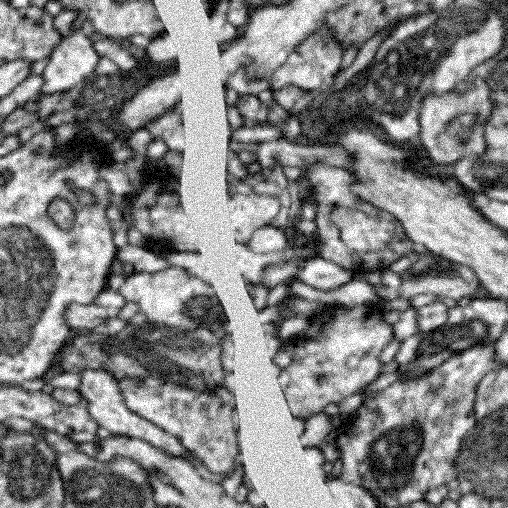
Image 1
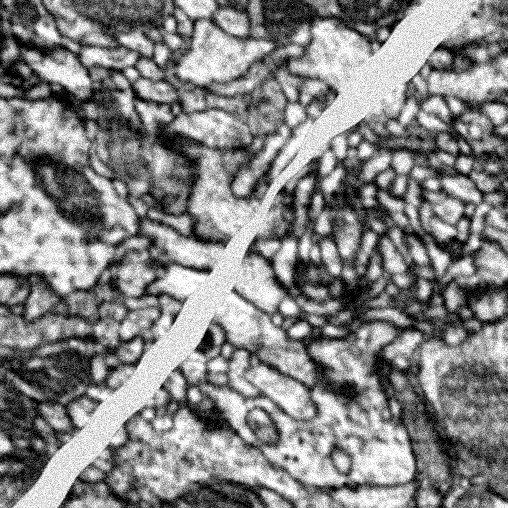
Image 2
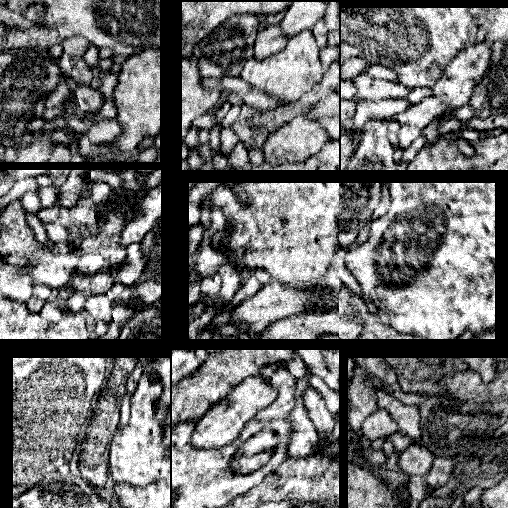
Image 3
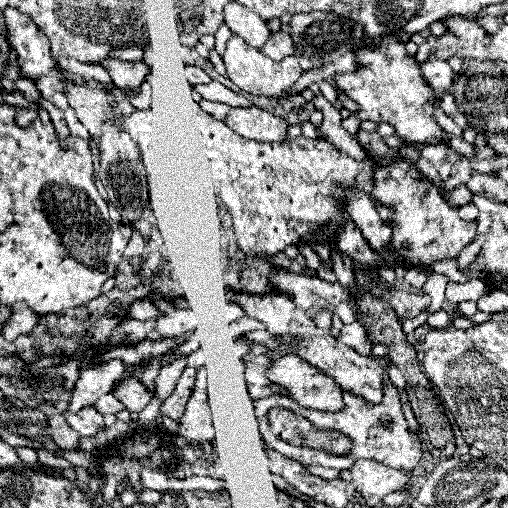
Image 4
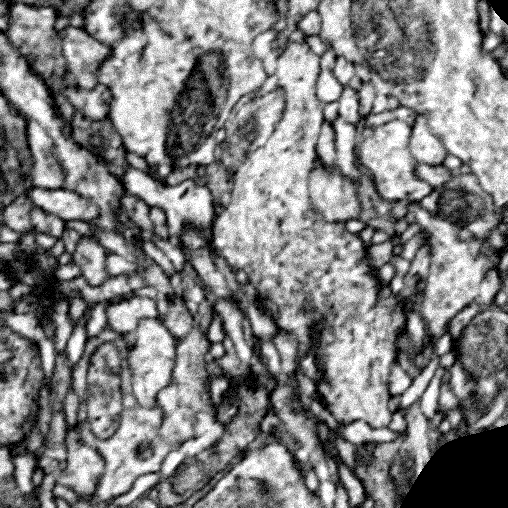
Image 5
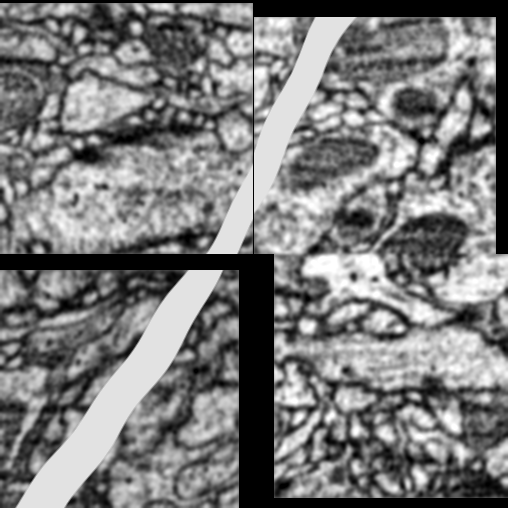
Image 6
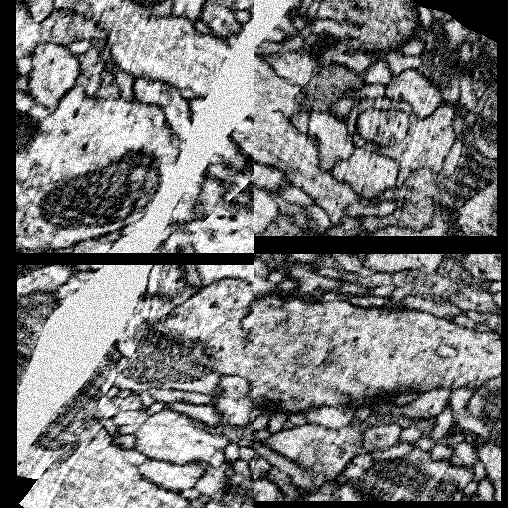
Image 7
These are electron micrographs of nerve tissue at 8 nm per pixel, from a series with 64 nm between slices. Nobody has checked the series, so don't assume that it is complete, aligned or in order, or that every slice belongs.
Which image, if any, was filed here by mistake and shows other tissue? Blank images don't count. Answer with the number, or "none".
1

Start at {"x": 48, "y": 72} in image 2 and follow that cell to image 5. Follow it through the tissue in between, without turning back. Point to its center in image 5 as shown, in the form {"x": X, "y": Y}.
{"x": 313, "y": 282}

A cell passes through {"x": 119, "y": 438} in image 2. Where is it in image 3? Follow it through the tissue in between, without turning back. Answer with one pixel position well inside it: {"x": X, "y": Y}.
{"x": 417, "y": 461}

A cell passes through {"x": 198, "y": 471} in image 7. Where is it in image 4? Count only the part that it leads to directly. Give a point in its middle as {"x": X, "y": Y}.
{"x": 254, "y": 30}

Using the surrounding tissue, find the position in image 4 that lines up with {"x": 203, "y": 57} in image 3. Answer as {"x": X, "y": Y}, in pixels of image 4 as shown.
{"x": 344, "y": 39}

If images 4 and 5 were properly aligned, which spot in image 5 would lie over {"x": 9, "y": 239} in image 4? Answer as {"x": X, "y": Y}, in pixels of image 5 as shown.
{"x": 159, "y": 44}

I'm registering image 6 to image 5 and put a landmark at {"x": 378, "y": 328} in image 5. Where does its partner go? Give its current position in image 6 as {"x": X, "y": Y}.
{"x": 95, "y": 174}

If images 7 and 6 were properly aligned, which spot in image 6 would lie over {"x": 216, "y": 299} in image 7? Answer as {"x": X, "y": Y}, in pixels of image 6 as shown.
{"x": 297, "y": 245}

